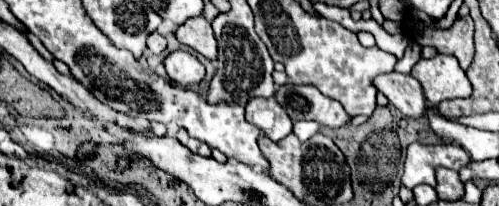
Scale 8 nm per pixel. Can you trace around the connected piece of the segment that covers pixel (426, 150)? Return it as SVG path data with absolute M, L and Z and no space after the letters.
M412 143L404 161L402 185L414 189L420 183L436 187L436 169L460 169L470 161L466 151L458 145L422 145Z

